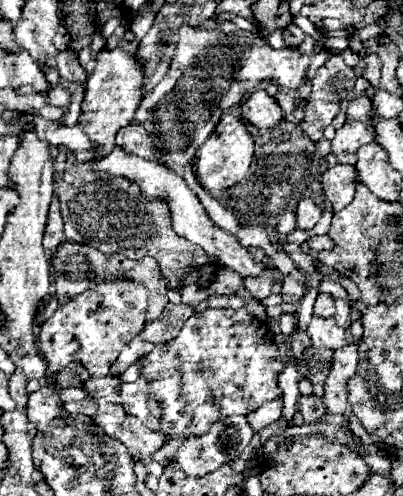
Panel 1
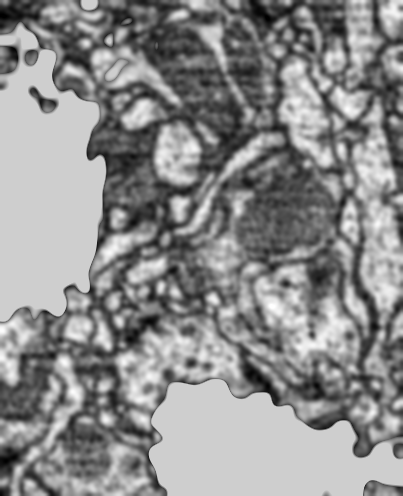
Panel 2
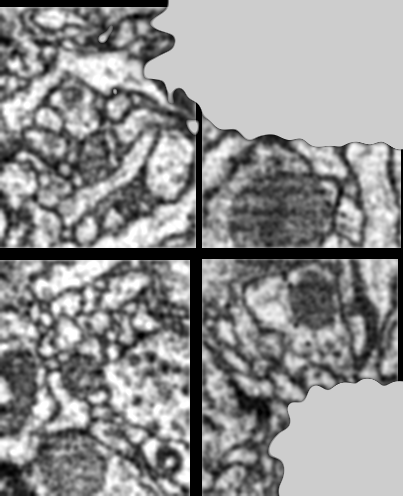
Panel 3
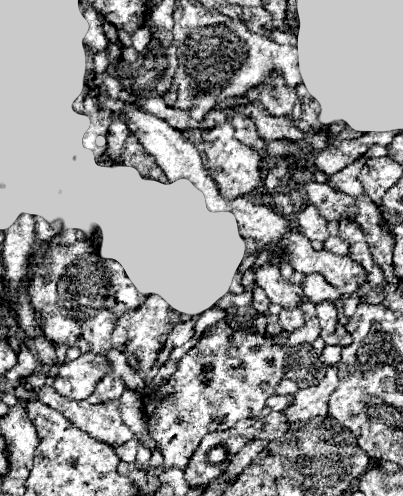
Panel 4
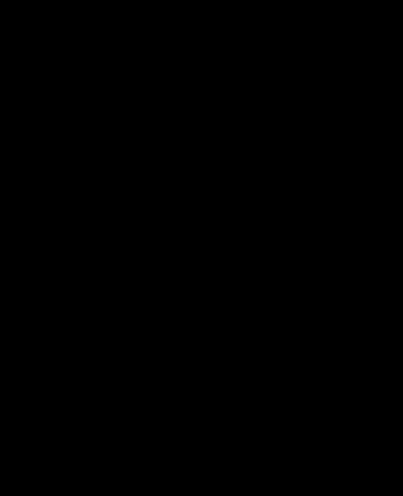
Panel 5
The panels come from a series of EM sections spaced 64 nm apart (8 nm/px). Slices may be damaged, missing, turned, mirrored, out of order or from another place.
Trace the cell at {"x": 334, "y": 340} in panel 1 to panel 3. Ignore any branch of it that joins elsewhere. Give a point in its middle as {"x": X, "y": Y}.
{"x": 68, "y": 334}

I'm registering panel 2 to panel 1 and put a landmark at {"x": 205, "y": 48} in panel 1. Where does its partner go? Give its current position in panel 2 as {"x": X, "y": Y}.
{"x": 197, "y": 48}

